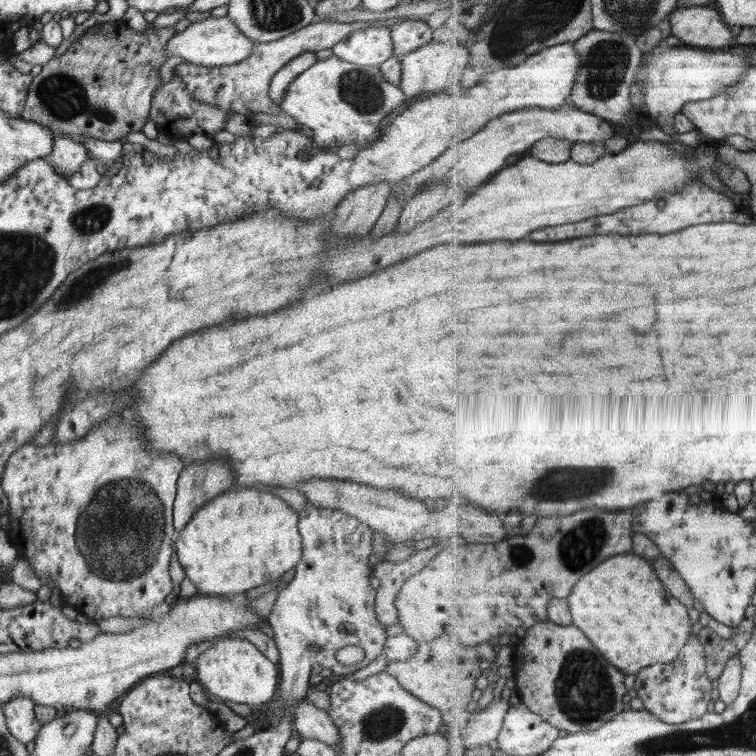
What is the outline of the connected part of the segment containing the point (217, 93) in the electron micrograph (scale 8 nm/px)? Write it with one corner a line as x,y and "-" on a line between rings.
388,19
382,22
336,22
334,20
316,20
272,42
255,43
249,57
242,62
233,65
206,67
192,63
178,64
173,68
173,74
177,74
186,88
191,92
195,100
204,104
215,106
220,110
231,110
236,114
244,114
250,121
254,114
266,112
266,114
280,114
282,108
278,106
269,95
272,77
293,58
304,53
316,53
326,48
332,48
337,42
346,38
352,31
365,29
366,27
388,27
401,23
402,19

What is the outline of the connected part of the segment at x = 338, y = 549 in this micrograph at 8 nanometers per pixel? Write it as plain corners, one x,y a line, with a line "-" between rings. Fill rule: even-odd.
307,505
298,512
298,528
302,537
303,555
295,566
292,581
277,594
268,621
274,632
274,640
280,652
280,674
278,690
284,698
284,709
290,710
300,700
307,698
309,680
314,665
320,665
334,675
347,675
363,669
383,655
386,644
386,625
382,624
375,611
375,591
371,577
378,574
378,568
368,565
368,557
373,553
374,532
357,517
318,506
-
344,646
360,646
366,656
364,660
344,666
336,660
336,652

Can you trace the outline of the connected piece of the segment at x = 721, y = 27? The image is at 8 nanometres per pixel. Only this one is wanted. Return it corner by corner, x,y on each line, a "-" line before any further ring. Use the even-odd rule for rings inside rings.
680,5
671,14
674,35
684,44
699,48
730,46
734,42
732,25
716,6

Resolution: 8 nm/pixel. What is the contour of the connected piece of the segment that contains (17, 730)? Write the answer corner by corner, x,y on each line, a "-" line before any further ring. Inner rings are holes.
24,696
14,698
12,702
6,702
2,706
8,731
24,745
35,741
42,728
41,722
35,716
35,706
30,698

